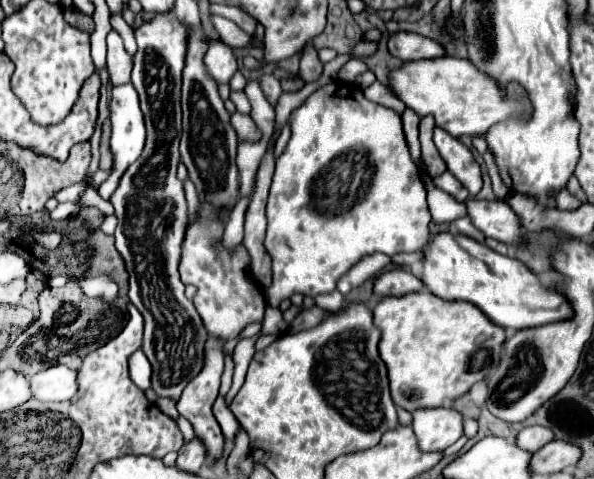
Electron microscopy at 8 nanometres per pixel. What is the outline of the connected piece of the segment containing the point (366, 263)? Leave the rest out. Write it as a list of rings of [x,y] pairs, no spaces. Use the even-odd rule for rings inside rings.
[[[371,254],[361,258],[339,282],[337,282],[337,290],[341,294],[349,294],[351,288],[357,288],[357,284],[363,284],[365,280],[369,280],[371,276],[381,272],[381,266],[389,266],[389,256],[385,254]]]

